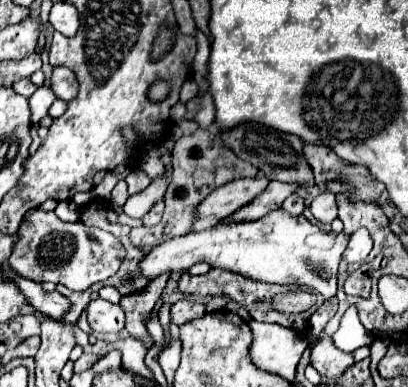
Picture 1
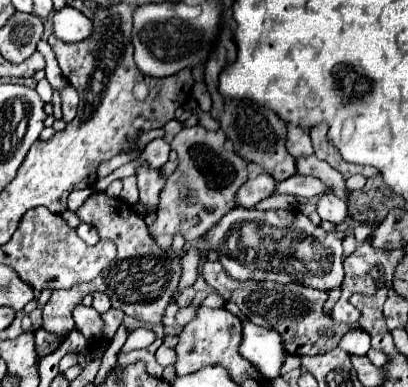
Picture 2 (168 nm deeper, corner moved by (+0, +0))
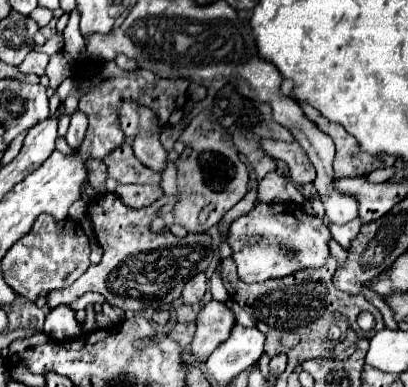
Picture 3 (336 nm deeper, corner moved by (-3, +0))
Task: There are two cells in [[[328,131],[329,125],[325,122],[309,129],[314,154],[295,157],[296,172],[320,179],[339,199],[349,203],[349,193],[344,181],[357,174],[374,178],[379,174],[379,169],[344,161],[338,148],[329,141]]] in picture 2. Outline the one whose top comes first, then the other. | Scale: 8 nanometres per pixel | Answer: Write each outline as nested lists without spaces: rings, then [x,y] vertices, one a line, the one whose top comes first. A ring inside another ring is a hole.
[[[325,122],[309,129],[313,151],[316,157],[326,161],[333,169],[340,172],[343,178],[349,179],[352,175],[363,175],[366,178],[374,178],[379,174],[379,169],[371,166],[362,166],[344,161],[338,148],[329,141],[329,125]]]
[[[315,154],[307,157],[295,157],[296,172],[299,175],[313,176],[331,188],[339,199],[349,203],[349,193],[340,172],[333,169],[326,161],[318,159]]]

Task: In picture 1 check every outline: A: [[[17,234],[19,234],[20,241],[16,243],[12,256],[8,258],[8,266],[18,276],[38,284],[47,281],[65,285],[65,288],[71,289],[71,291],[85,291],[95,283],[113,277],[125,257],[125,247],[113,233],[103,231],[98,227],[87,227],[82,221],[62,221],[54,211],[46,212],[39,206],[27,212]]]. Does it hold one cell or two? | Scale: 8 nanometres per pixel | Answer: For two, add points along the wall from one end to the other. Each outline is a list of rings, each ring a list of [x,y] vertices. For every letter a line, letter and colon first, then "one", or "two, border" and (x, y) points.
A: one

